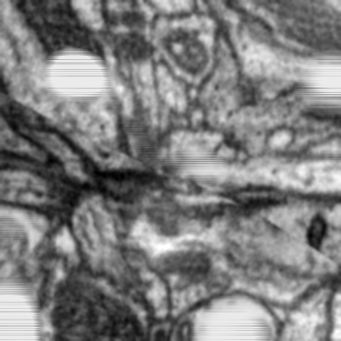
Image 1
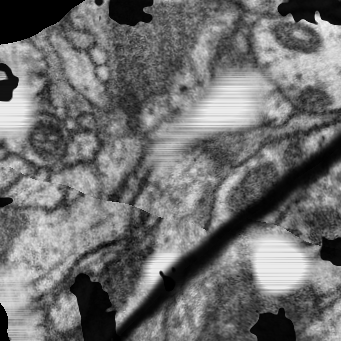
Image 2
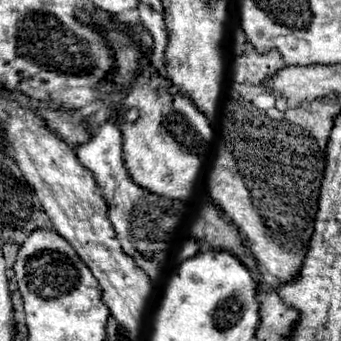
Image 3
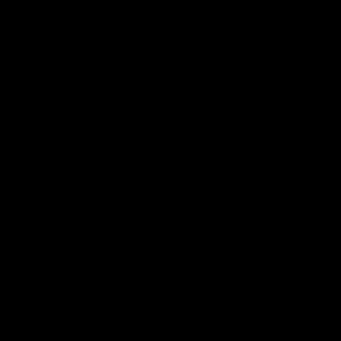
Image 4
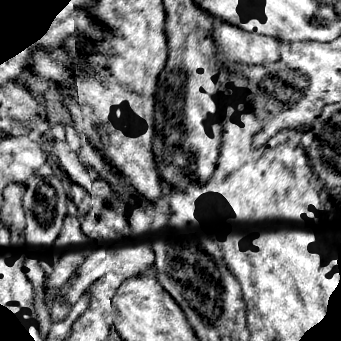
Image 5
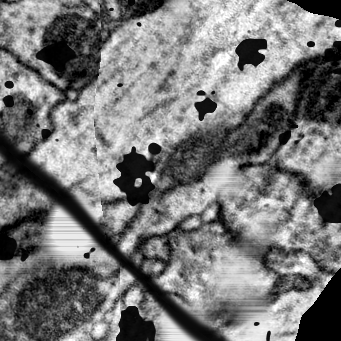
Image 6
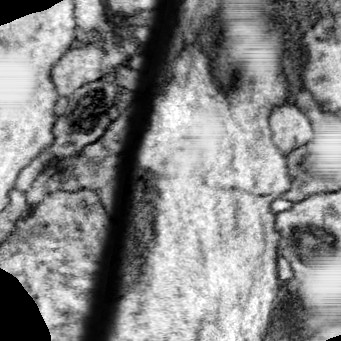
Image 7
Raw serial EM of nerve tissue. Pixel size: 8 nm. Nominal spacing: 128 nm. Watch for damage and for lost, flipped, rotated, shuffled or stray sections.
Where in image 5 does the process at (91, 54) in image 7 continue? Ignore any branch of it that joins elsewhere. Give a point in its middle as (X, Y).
(12, 212)

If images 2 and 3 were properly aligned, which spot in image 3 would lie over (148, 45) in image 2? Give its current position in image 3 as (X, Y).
(269, 160)

